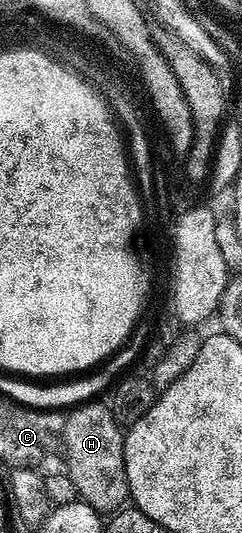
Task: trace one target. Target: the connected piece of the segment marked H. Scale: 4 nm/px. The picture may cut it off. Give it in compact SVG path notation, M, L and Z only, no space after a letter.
M89 401L73 408L75 414L69 419L67 432L69 462L77 496L95 511L115 513L130 499L124 472L125 432L112 415L111 406L100 402L104 401Z

